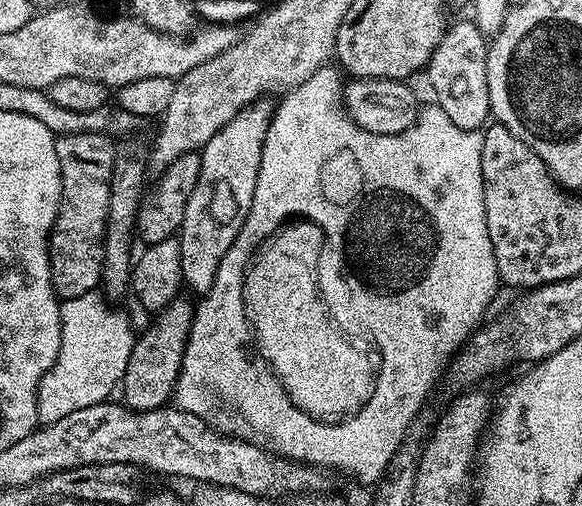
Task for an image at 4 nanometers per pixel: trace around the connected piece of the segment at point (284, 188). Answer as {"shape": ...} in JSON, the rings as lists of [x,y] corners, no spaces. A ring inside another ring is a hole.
{"shape":[[[314,77],[303,81],[301,87],[284,92],[283,98],[280,100],[282,103],[276,104],[273,117],[269,120],[267,137],[263,141],[263,159],[259,161],[259,181],[255,181],[255,197],[251,197],[251,209],[247,213],[247,221],[243,221],[243,229],[239,229],[239,237],[235,237],[235,241],[231,241],[231,249],[227,249],[223,261],[219,261],[219,270],[215,273],[215,281],[211,285],[208,295],[196,304],[191,333],[187,337],[187,349],[183,353],[183,361],[179,369],[172,402],[179,410],[195,413],[195,417],[207,421],[218,431],[268,445],[276,454],[284,455],[286,459],[295,459],[318,469],[334,467],[337,471],[346,471],[347,474],[354,475],[361,483],[375,482],[374,484],[376,484],[390,470],[391,464],[398,454],[396,451],[401,447],[401,438],[408,433],[409,425],[420,411],[425,397],[441,369],[441,364],[446,358],[447,361],[450,355],[472,336],[474,331],[478,330],[479,324],[486,318],[486,316],[484,317],[485,279],[491,279],[491,281],[497,279],[497,266],[495,265],[495,253],[491,249],[491,237],[487,233],[487,217],[483,209],[483,165],[481,164],[483,134],[480,130],[459,129],[459,125],[455,125],[455,121],[451,121],[451,117],[447,117],[447,113],[443,113],[443,109],[436,105],[422,106],[417,112],[416,123],[403,129],[403,133],[376,135],[370,131],[364,131],[362,127],[348,118],[346,112],[339,106],[339,83],[337,87],[337,83],[333,79],[320,79]],[[289,211],[305,211],[305,215],[313,215],[313,219],[318,219],[321,222],[321,227],[325,227],[325,232],[329,237],[329,248],[326,248],[325,256],[321,260],[323,267],[361,267],[361,271],[357,271],[357,277],[345,277],[345,279],[353,279],[353,283],[357,283],[357,287],[355,287],[357,305],[355,305],[355,309],[351,309],[355,313],[343,314],[345,319],[352,323],[358,323],[373,330],[373,336],[377,336],[377,342],[381,344],[385,359],[383,365],[378,369],[375,393],[372,394],[364,412],[355,416],[348,425],[317,427],[303,415],[298,415],[297,411],[289,411],[289,415],[287,413],[283,415],[283,411],[275,411],[275,415],[271,415],[269,407],[267,407],[267,411],[259,411],[259,401],[249,401],[249,397],[245,397],[245,385],[233,383],[235,357],[229,357],[229,307],[231,307],[231,315],[233,315],[235,303],[239,305],[239,273],[242,268],[246,268],[246,258],[251,254],[257,254],[258,247],[265,242],[265,231],[271,230],[277,224],[277,219],[281,219],[281,215],[289,215]]]}

